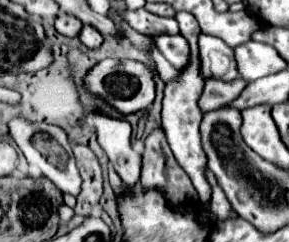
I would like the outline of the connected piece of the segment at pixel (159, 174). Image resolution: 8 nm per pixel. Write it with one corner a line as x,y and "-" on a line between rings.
155,127
149,133
141,157
141,185
145,189
161,189
167,195
167,201
171,201
173,205
187,205
197,201
191,179
179,167
179,163
175,163
165,131
161,127

